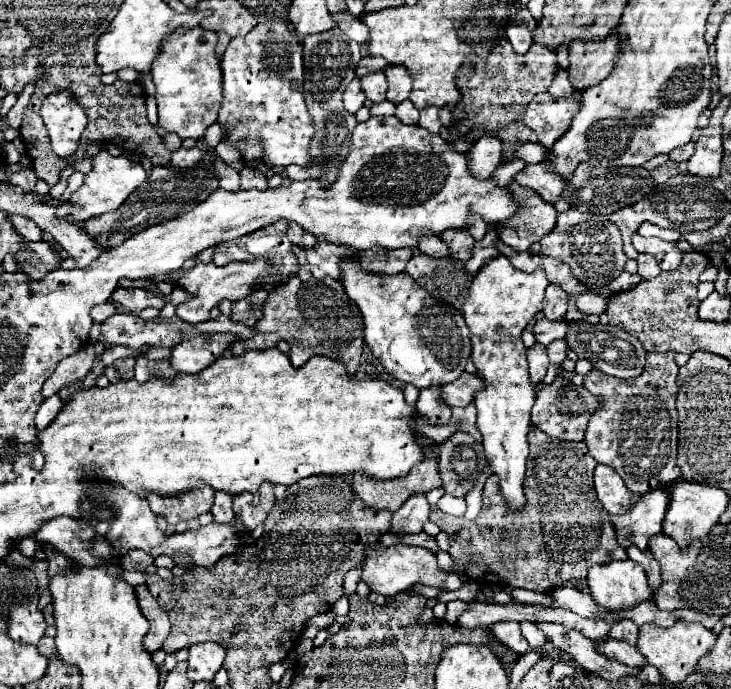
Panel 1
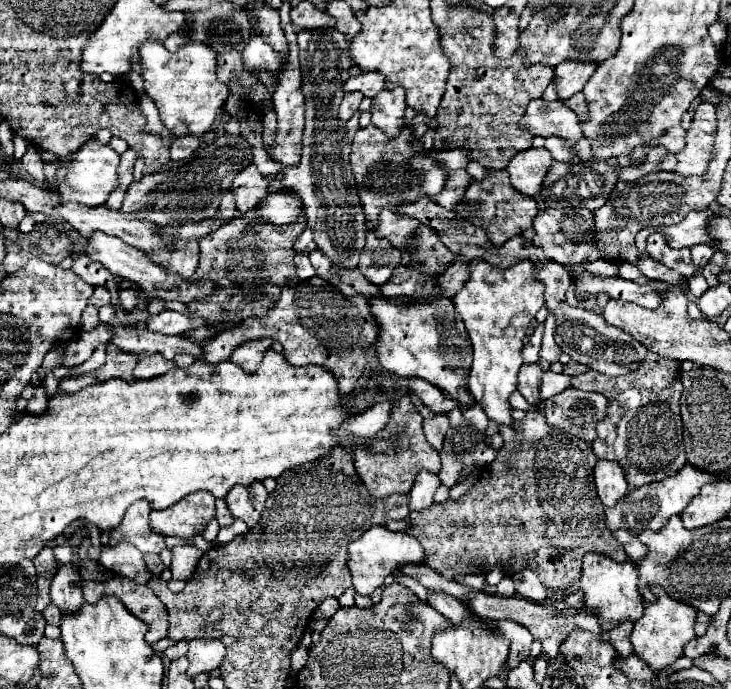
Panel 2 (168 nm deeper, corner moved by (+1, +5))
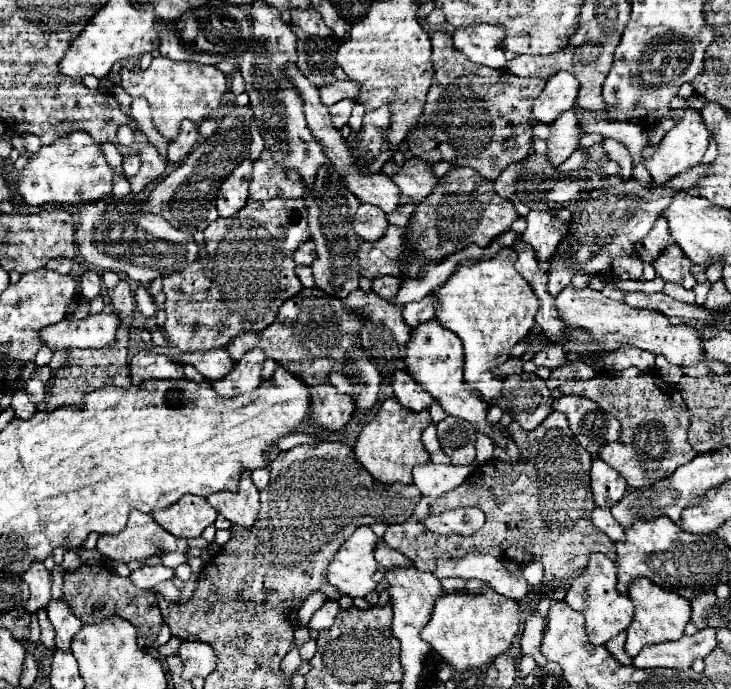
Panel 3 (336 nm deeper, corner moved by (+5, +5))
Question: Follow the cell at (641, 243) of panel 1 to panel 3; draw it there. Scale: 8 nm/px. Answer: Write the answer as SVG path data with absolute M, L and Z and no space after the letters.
M674 243L662 249L662 253L654 259L652 267L656 275L662 277L664 281L678 283L684 289L692 289L696 285L696 277L690 273L692 269L690 259L686 259L686 255L682 255L682 249Z

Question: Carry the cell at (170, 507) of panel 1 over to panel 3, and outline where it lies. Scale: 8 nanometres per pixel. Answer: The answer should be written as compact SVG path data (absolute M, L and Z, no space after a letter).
M184 495L172 507L154 511L152 517L172 535L190 539L200 537L208 525L214 525L218 513L210 507L210 503L206 503L204 497Z

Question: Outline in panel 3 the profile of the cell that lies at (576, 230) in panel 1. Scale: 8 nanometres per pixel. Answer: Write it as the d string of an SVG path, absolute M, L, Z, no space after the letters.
M556 209L556 211L530 211L526 215L528 227L522 233L524 241L534 249L534 255L538 261L550 261L560 239L568 231L570 223L570 211L568 209Z

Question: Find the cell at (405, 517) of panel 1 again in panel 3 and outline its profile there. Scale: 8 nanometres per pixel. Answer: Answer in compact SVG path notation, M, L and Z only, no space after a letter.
M424 463L414 465L414 485L420 489L422 495L428 497L440 497L460 483L464 483L470 475L470 465L436 465L436 463Z

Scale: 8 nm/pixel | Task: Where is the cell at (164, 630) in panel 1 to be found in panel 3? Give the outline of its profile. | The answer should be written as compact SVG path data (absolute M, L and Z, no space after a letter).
M80 565L74 573L64 573L64 597L62 597L72 613L86 625L100 623L106 617L118 615L130 621L138 631L138 647L142 651L150 649L152 643L158 637L158 631L162 627L162 615L158 609L156 595L152 591L142 591L134 587L134 583L128 577L120 577L106 569L104 565Z

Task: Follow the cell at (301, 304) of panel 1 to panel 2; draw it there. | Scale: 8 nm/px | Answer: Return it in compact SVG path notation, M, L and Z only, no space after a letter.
M312 277L308 281L300 281L294 287L284 287L276 305L264 317L250 317L230 329L220 331L214 339L206 339L202 345L200 361L204 363L218 363L228 359L240 343L260 337L278 339L284 347L284 357L290 365L322 365L332 371L342 383L340 395L350 393L356 387L356 379L364 371L366 349L374 343L378 329L374 327L374 319L370 319L368 303L362 295L344 295L332 283Z

